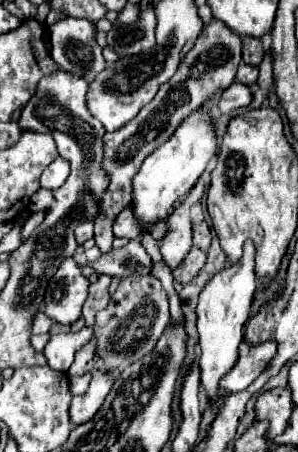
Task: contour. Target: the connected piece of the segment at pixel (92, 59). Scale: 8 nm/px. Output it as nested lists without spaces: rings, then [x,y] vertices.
[[[68,16],[66,20],[60,20],[52,26],[48,26],[48,44],[50,44],[50,54],[56,60],[56,64],[60,66],[60,70],[64,70],[72,76],[82,76],[88,84],[92,84],[96,80],[96,76],[106,68],[106,60],[94,40],[94,26],[90,20],[80,20],[80,18]]]

